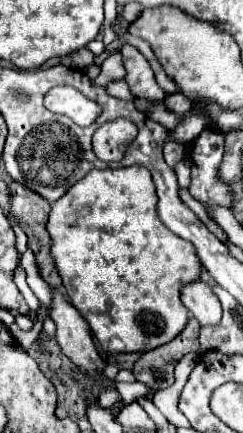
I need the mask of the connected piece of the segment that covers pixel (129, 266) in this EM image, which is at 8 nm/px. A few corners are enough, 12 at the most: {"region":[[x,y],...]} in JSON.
{"region":[[140,165],[50,209],[50,257],[106,355],[184,329],[192,243]]}

